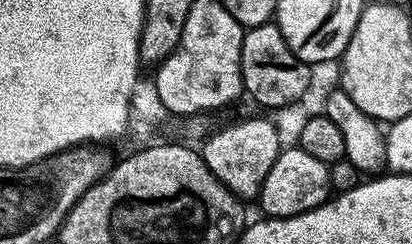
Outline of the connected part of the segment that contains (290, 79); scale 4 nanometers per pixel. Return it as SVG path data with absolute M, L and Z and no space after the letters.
M269 20L261 26L249 26L242 40L240 75L244 81L244 94L252 97L260 106L288 106L296 102L308 90L312 82L313 67L298 60L286 44L275 21Z

